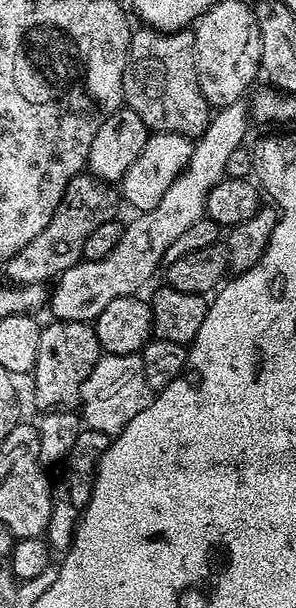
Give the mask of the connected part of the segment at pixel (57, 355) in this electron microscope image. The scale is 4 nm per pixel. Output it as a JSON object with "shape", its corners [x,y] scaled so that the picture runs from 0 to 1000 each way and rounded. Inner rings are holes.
{"shape":[[[193,525],[172,530],[172,535],[142,535],[135,577],[122,577],[122,604],[108,615],[115,660],[142,676],[260,668],[284,623],[297,623],[311,604],[324,604],[334,587],[348,586],[314,533]]]}

